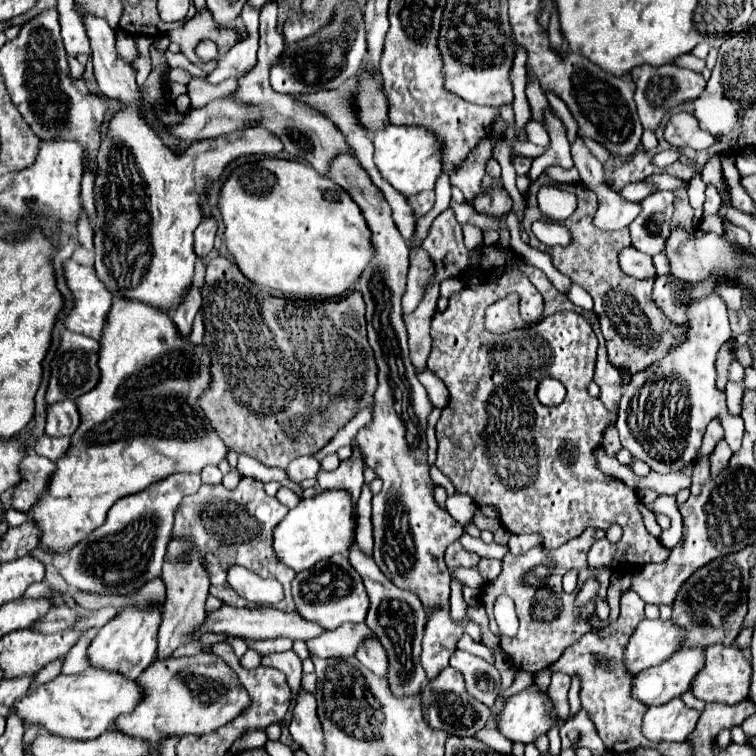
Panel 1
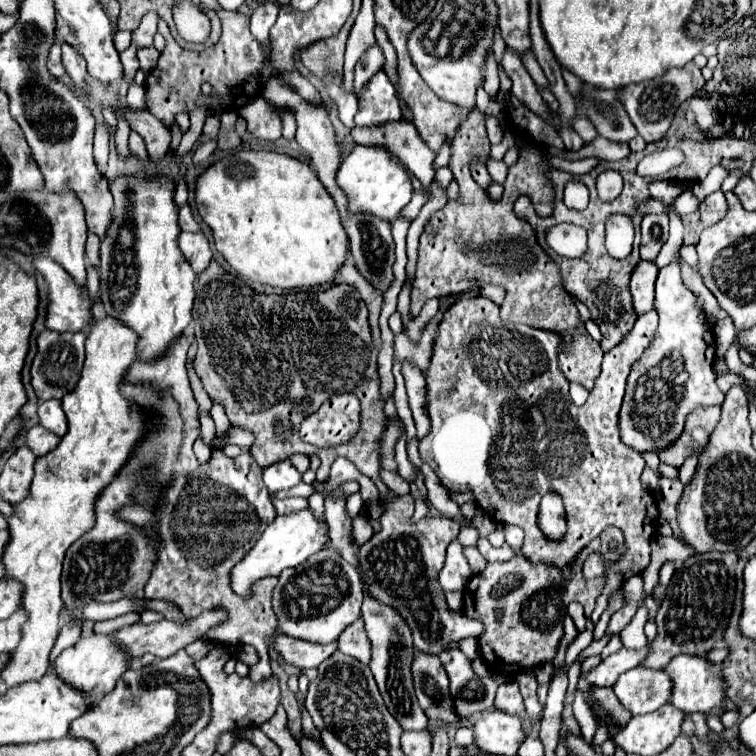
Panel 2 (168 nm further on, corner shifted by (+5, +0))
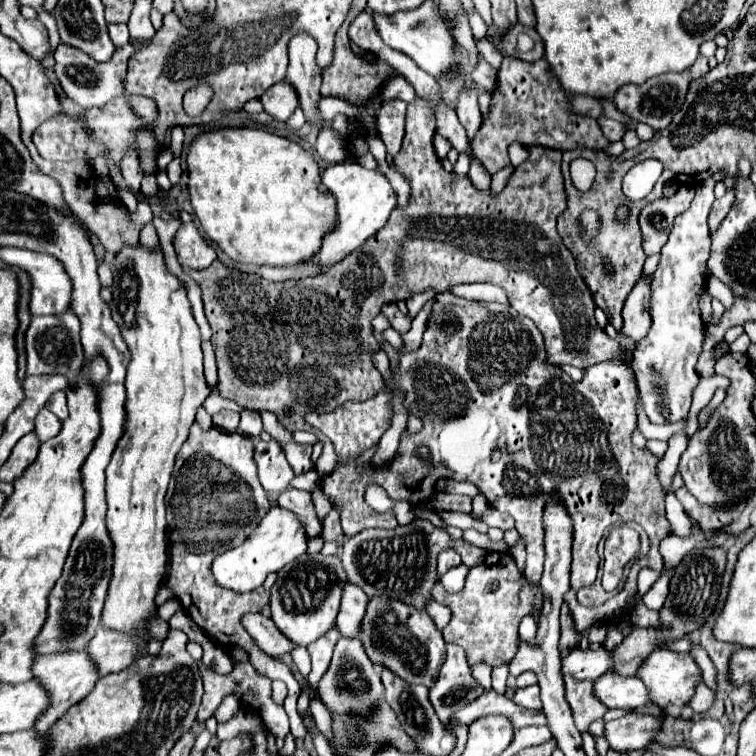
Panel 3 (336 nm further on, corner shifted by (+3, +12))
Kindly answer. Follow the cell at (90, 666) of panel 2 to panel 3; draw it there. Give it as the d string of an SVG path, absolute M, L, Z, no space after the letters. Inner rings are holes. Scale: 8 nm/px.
M61 652L61 654L49 654L49 656L37 656L33 660L33 678L49 692L49 708L37 718L37 724L33 724L35 736L45 734L73 704L83 700L97 682L97 672L93 668L93 662L89 660L87 652Z

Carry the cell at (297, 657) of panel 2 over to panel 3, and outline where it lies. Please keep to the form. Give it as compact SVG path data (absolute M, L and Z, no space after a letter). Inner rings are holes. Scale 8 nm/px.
M245 614L241 618L241 624L247 630L247 634L257 642L257 646L263 652L267 652L269 656L277 658L295 648L293 644L289 644L289 640L285 636L281 636L281 632L275 628L273 620L263 614Z

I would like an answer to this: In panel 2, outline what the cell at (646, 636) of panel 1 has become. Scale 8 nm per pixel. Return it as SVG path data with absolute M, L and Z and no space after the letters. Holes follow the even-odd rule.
M649 646L641 648L641 650L631 650L631 648L621 648L619 652L611 654L609 658L605 658L597 668L593 668L589 674L587 674L587 680L591 686L613 686L615 680L639 666L645 658L647 658L647 652L649 652Z

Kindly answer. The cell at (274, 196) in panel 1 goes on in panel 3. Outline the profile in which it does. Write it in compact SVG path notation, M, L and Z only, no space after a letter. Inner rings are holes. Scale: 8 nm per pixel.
M253 128L201 132L189 146L187 170L191 206L203 232L207 232L207 236L235 262L255 266L293 266L317 252L321 236L329 232L337 220L335 200L323 190L321 170L313 154L289 138Z

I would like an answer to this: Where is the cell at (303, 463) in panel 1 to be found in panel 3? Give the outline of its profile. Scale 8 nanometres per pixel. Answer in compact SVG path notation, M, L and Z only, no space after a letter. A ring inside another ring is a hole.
M275 440L255 442L255 464L259 472L259 482L267 492L281 494L289 488L289 482L295 476L283 448Z

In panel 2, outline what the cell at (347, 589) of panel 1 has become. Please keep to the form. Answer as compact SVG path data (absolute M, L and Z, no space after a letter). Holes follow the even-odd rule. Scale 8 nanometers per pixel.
M325 548L297 568L281 572L279 584L273 592L273 610L283 634L307 642L327 644L337 640L341 632L361 616L361 600L359 572L347 564L335 548Z

